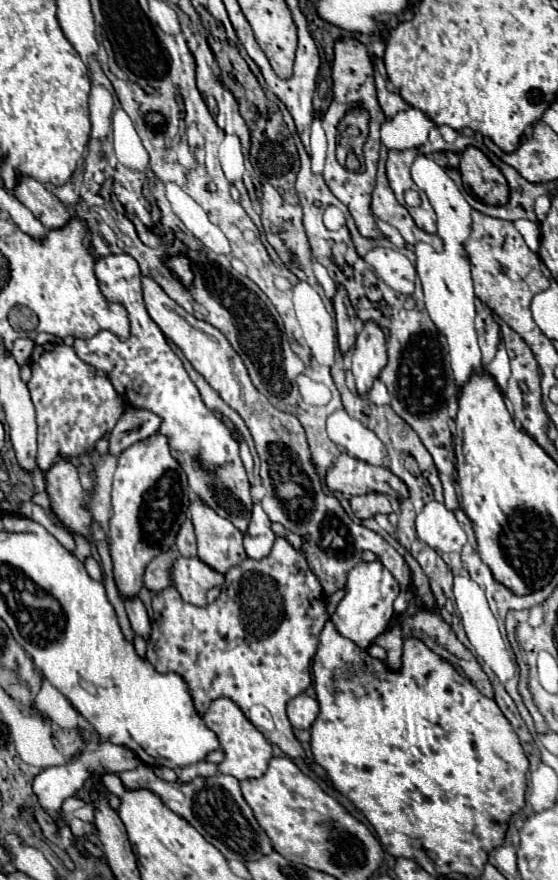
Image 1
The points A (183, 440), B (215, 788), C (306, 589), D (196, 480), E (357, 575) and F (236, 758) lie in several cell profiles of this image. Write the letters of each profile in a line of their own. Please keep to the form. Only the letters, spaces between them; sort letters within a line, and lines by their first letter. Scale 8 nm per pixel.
A D
B
C
E
F

